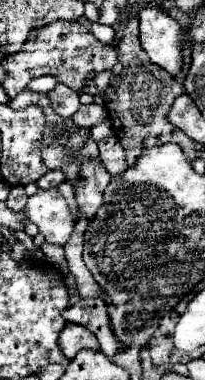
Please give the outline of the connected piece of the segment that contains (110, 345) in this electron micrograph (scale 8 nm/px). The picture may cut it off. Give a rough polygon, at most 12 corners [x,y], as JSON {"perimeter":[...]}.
{"perimeter":[[79,299],[63,319],[87,327],[113,359],[125,345],[113,335],[107,303]]}

